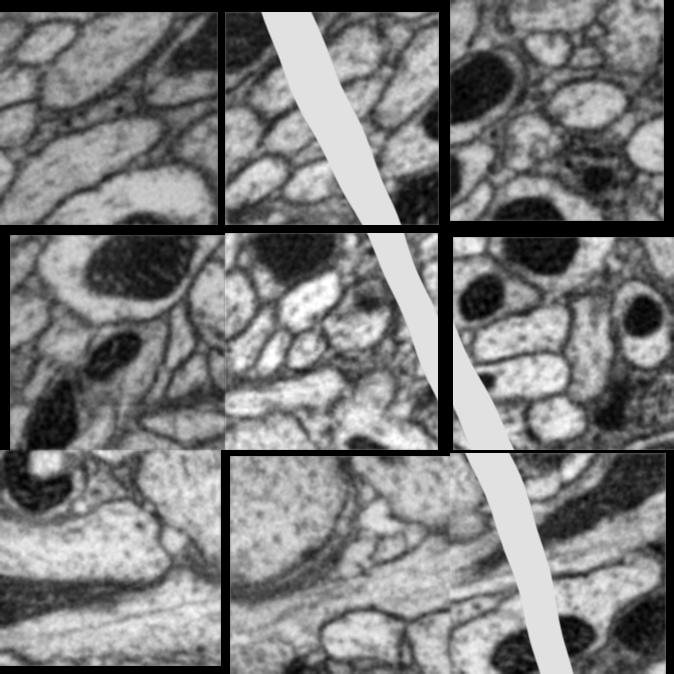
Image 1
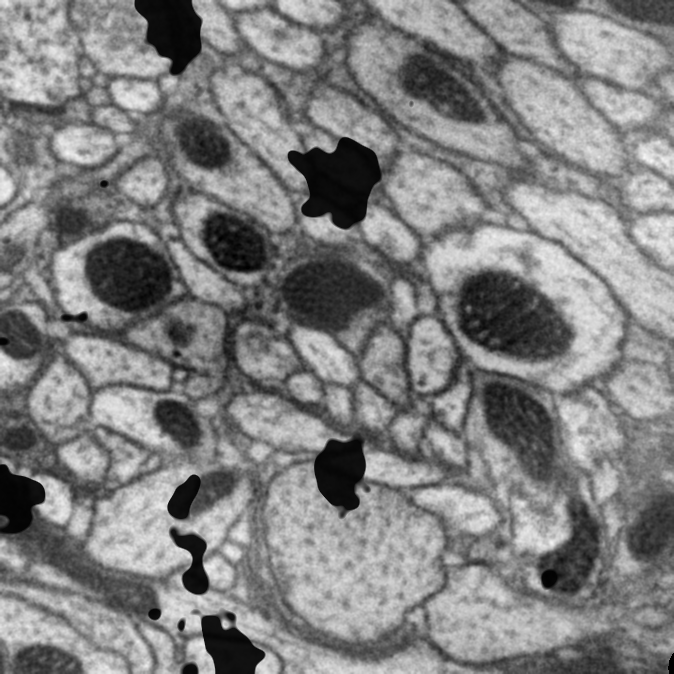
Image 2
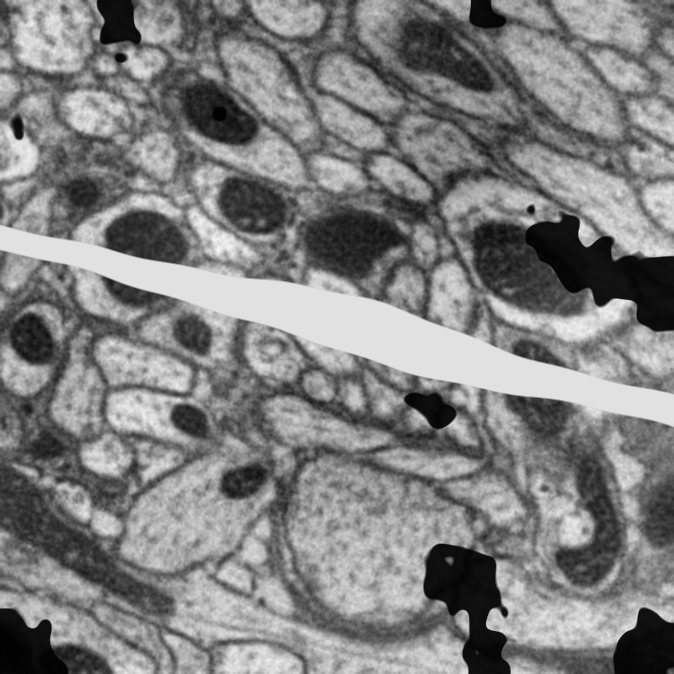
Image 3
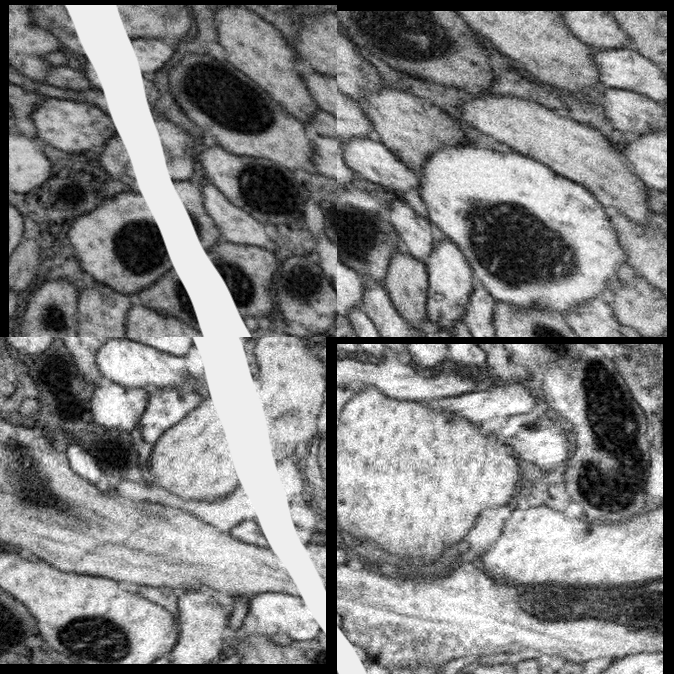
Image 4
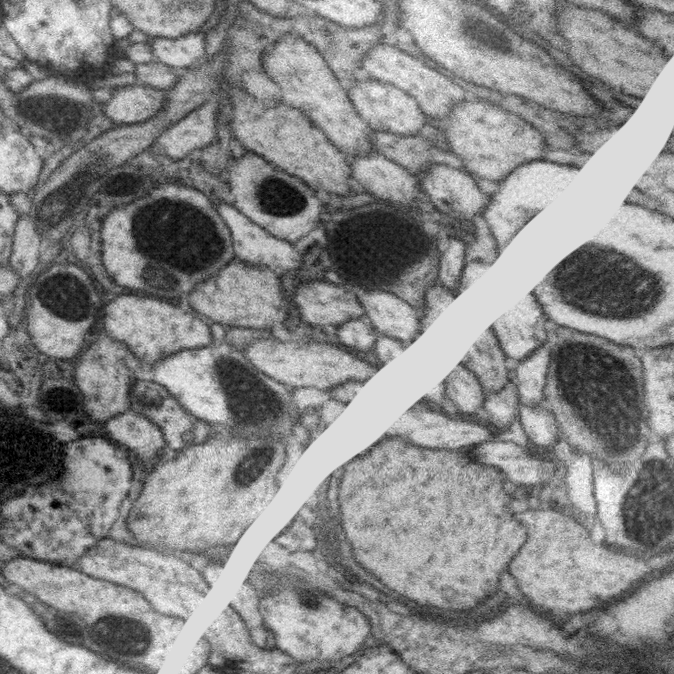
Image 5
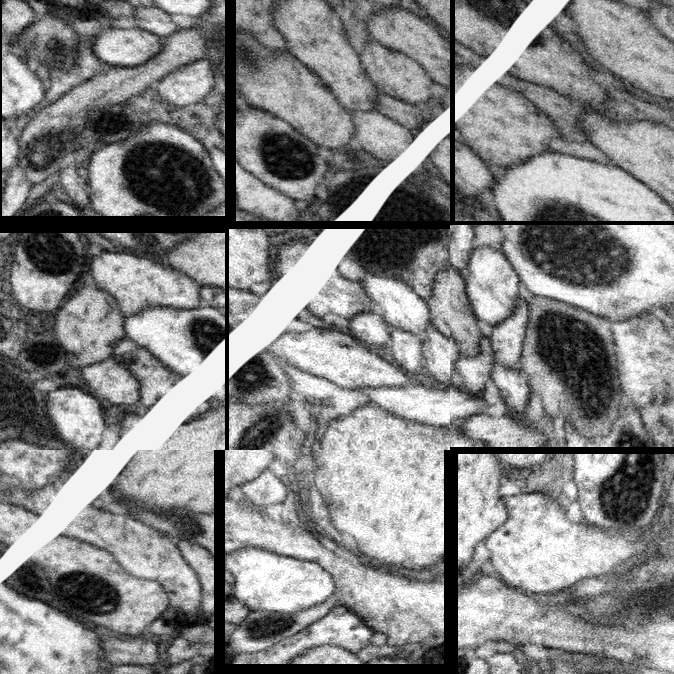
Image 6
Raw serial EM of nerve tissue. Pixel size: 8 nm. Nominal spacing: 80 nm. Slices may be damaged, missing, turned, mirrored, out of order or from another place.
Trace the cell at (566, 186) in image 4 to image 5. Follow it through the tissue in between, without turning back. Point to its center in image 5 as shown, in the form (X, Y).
(603, 268)

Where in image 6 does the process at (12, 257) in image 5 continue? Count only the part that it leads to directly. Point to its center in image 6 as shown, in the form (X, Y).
(16, 189)

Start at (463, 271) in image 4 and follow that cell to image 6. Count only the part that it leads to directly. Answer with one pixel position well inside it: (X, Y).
(492, 286)

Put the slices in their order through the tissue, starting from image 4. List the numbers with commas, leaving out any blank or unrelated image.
4, 1, 3, 2, 6, 5

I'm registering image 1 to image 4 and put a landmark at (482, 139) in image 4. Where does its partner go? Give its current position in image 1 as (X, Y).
(167, 149)

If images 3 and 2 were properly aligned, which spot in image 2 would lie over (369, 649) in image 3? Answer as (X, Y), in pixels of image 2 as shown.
(345, 656)

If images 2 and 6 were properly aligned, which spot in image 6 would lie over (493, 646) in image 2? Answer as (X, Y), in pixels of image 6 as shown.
(554, 573)

